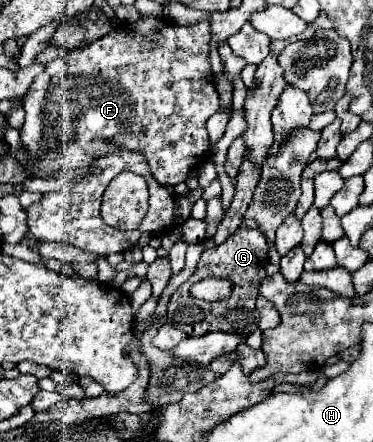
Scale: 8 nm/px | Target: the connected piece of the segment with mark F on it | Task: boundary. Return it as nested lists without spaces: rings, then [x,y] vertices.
[[[139,18],[133,24],[121,24],[119,28],[113,28],[107,36],[91,42],[89,46],[83,46],[79,50],[73,50],[65,56],[59,56],[51,62],[45,64],[45,70],[33,80],[33,84],[29,86],[25,100],[23,100],[23,110],[25,110],[25,124],[19,130],[19,140],[21,146],[29,152],[29,162],[21,164],[31,176],[51,176],[55,172],[69,172],[69,170],[77,170],[83,172],[87,170],[97,158],[101,158],[101,154],[109,154],[109,152],[117,152],[117,150],[133,150],[133,152],[143,152],[145,160],[149,164],[151,176],[161,182],[163,186],[175,186],[179,182],[185,182],[191,170],[201,168],[199,164],[203,164],[209,156],[209,136],[205,130],[205,122],[209,120],[209,116],[213,116],[219,108],[219,94],[213,86],[213,72],[211,72],[211,64],[209,64],[209,40],[211,40],[211,28],[207,20],[201,20],[197,24],[191,26],[179,26],[179,24],[167,24],[161,18]]]

